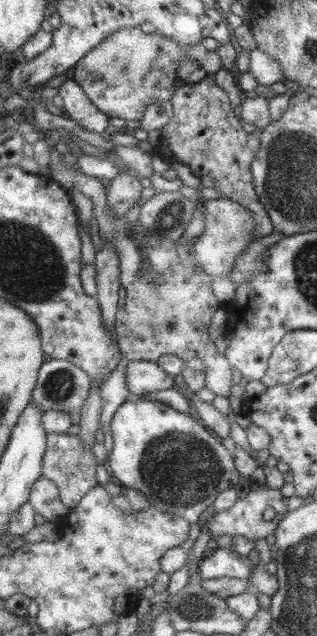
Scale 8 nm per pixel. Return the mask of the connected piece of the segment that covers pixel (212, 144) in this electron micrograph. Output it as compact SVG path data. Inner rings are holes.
M213 73L206 75L196 83L187 83L184 85L177 84L173 95L171 95L172 117L163 125L161 129L161 137L159 137L158 145L159 157L169 162L181 162L189 168L191 174L196 177L209 176L213 180L213 187L221 198L232 200L239 203L243 208L247 208L249 213L253 214L252 220L254 230L250 234L253 241L266 237L274 231L272 224L267 217L264 206L259 202L253 181L251 180L251 160L255 156L260 146L260 137L257 132L247 133L241 128L241 121L237 120L231 104L225 94L225 90L221 90L213 78Z

